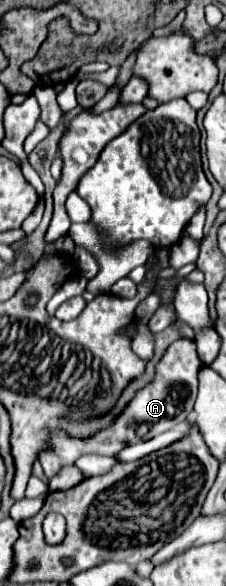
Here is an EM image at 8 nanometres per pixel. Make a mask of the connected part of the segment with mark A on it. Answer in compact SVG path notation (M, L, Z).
M179 339L175 341L163 359L157 365L155 381L141 389L135 399L129 403L129 407L123 411L123 415L105 431L95 435L93 439L79 441L71 439L67 435L59 435L53 439L55 451L43 451L39 455L39 461L45 469L45 475L51 479L61 465L75 463L79 455L83 453L103 453L103 455L117 455L123 447L135 445L141 441L149 441L155 435L161 435L169 429L173 429L177 423L185 421L189 411L193 411L193 403L197 397L197 373L203 367L203 361L197 355L197 345L193 339Z

